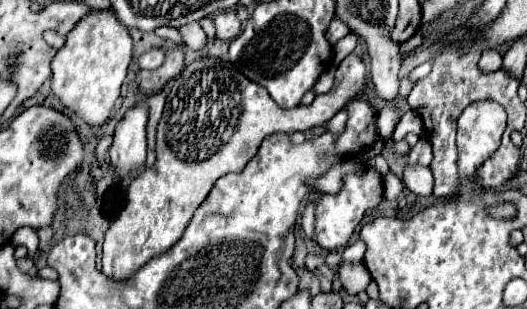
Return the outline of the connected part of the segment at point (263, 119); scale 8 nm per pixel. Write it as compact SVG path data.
M349 54L337 68L337 80L327 94L319 94L313 104L300 104L297 108L279 108L273 98L267 94L263 86L257 86L245 74L241 74L229 60L221 58L199 58L187 64L181 74L171 82L171 90L167 94L165 110L159 122L159 140L157 140L157 162L151 170L143 170L137 178L133 178L127 186L125 208L111 222L105 242L103 242L103 272L109 278L125 280L133 272L137 272L149 258L167 252L185 232L191 222L195 210L205 202L217 178L227 172L239 172L247 166L247 162L257 154L265 136L275 132L303 132L315 126L329 122L339 110L345 110L351 100L361 96L367 88L365 64L359 56Z

